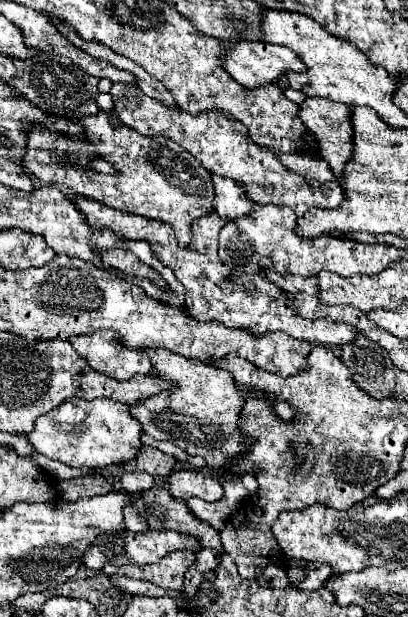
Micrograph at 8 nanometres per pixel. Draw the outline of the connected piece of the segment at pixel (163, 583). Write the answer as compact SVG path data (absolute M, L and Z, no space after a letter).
M176 550L166 554L158 564L150 566L138 566L138 564L126 564L126 566L106 566L102 568L106 574L124 574L136 580L148 580L160 588L166 590L180 590L184 572L194 562L194 554L190 550Z

